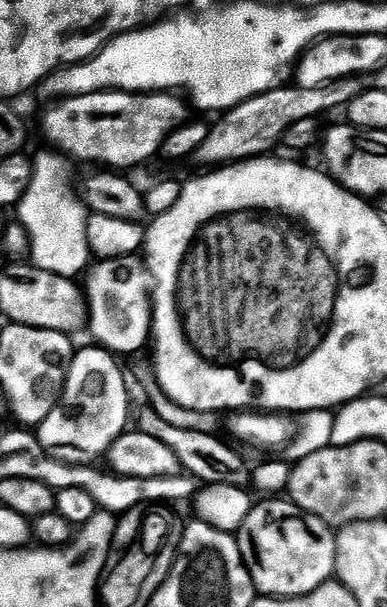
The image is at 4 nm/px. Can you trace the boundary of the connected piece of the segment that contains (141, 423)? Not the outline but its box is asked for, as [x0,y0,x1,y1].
[121,363,252,488]

